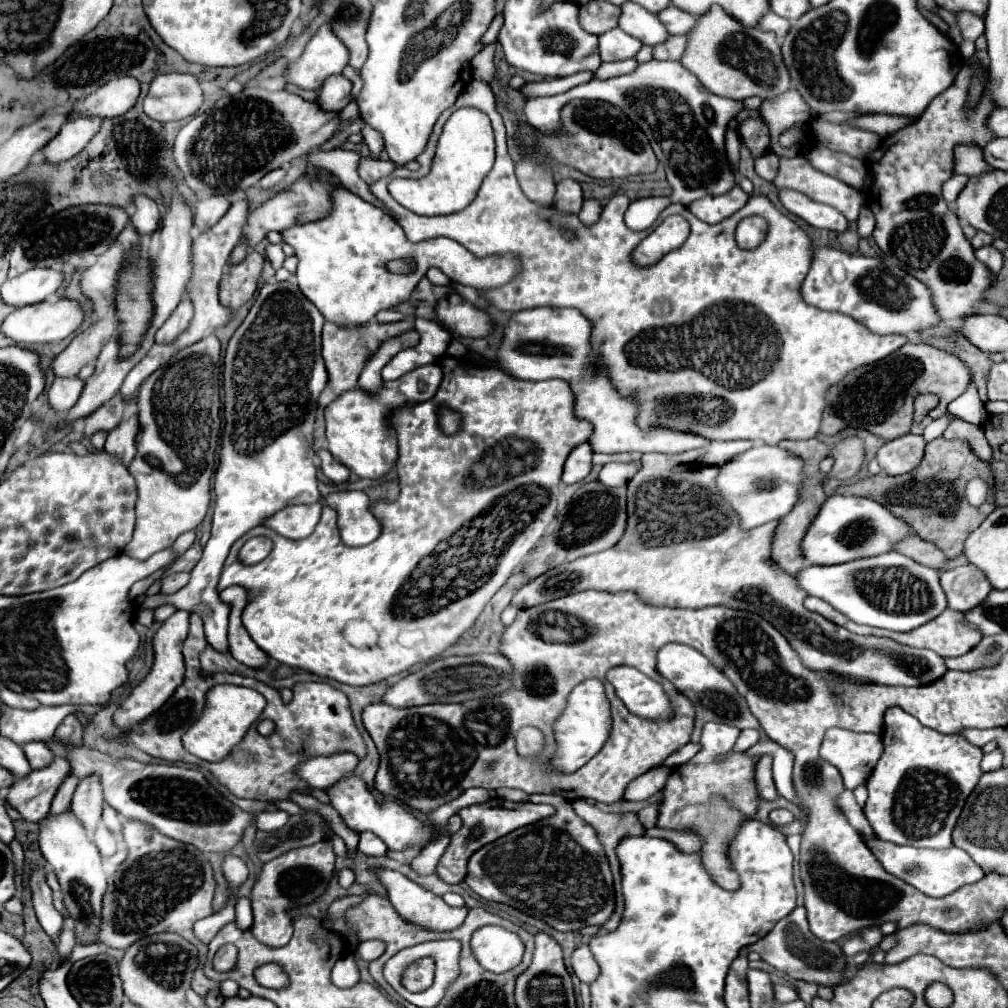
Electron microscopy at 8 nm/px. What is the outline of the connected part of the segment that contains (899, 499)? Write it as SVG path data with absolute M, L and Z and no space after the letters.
M936 438L926 444L926 454L924 454L920 466L914 468L914 472L908 472L902 476L886 476L886 474L868 476L854 484L840 486L840 488L836 488L836 492L876 500L878 504L888 508L896 518L900 518L908 526L912 526L920 538L936 544L946 554L946 558L956 558L962 554L962 546L964 546L964 540L968 538L968 534L972 530L976 530L980 526L980 522L996 508L994 498L990 498L986 504L982 504L978 508L968 504L966 484L968 484L968 480L972 480L976 476L992 482L990 466L984 460L980 460L978 456L974 458L974 452L968 448L966 442Z

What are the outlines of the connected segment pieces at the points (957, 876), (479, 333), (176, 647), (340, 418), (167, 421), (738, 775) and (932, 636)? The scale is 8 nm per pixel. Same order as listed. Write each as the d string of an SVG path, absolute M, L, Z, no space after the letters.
M876 838L876 840L868 842L868 848L872 850L872 854L880 860L880 864L888 872L892 872L900 880L912 884L914 888L918 888L926 896L934 896L934 898L948 896L950 892L958 890L960 886L974 884L976 880L980 880L984 876L982 868L968 854L964 854L960 848L954 848L954 846L946 848L946 850L930 850L930 848L888 844L888 842Z
M450 292L446 298L438 302L436 316L438 316L438 322L442 322L446 330L458 336L482 338L492 330L488 312L474 308L456 292Z
M176 610L156 632L152 644L154 644L154 664L148 676L130 692L130 696L120 704L120 708L114 712L114 722L120 730L126 730L132 724L138 724L144 720L148 714L156 712L172 694L174 690L182 684L184 680L184 660L182 660L182 642L186 640L188 634L188 612L186 610Z
M436 364L420 366L394 382L382 382L376 392L362 388L352 388L340 394L324 410L326 420L326 440L328 450L336 460L348 466L360 478L380 478L384 476L398 458L398 436L392 426L388 426L388 412L394 408L414 406L418 402L430 400L442 382L442 368Z
M206 336L204 340L180 350L164 366L160 366L138 392L138 420L140 434L136 436L138 454L130 462L128 470L138 484L136 502L136 530L124 554L136 560L148 560L152 554L166 550L174 540L194 530L208 512L210 506L210 478L216 468L216 446L220 434L220 342L216 336Z
M718 722L704 724L700 738L700 744L704 748L688 764L680 766L678 772L672 772L672 776L668 778L656 822L656 826L664 826L664 828L690 828L700 832L706 838L706 844L702 848L704 866L710 870L712 878L726 890L736 890L740 886L736 872L728 868L728 860L724 852L726 842L734 836L740 820L754 816L760 800L752 780L752 768L758 760L756 756L732 754L722 762L714 760L718 754L726 754L732 750L738 734L740 734L738 728L726 724L718 724Z
M826 608L828 612L820 612L824 618L836 618L836 624L838 626L842 626L842 628L846 628L846 630L852 630L852 632L856 632L856 634L862 634L862 636L866 636L866 634L874 634L874 636L886 636L886 638L892 638L892 640L896 640L896 642L900 642L900 644L906 644L906 646L914 646L914 648L928 648L928 650L934 650L938 656L942 656L942 658L948 658L948 656L960 656L960 654L966 654L972 646L976 646L978 642L980 642L980 632L976 632L976 628L972 628L972 626L968 626L968 624L964 624L964 618L962 618L962 614L960 612L952 612L952 610L946 610L946 612L942 612L936 620L930 620L928 624L924 624L924 626L920 626L920 628L916 628L916 630L912 630L912 632L908 632L908 634L900 634L900 632L888 632L888 630L878 630L878 628L872 628L872 626L860 626L860 624L852 624L846 616L840 616L840 612L836 612L836 610L832 610L832 608Z

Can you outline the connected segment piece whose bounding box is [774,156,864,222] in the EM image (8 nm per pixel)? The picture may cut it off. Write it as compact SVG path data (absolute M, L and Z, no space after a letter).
M794 156L794 158L782 158L780 160L780 170L778 170L778 176L774 180L774 186L776 188L790 188L790 190L796 190L804 196L808 196L810 200L814 202L820 202L820 204L828 204L832 208L836 208L840 214L846 216L846 220L856 220L858 214L860 214L860 208L864 204L864 196L860 192L856 192L854 188L846 186L844 182L832 178L832 176L824 176L822 172L818 172L816 168L812 168L812 164L804 158L804 156Z

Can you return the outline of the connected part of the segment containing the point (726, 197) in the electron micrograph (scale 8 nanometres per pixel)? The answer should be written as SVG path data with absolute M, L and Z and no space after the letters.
M734 184L734 188L726 194L720 196L704 196L692 204L688 204L688 210L700 218L702 222L708 224L716 224L728 216L732 216L736 210L742 208L742 204L750 198L750 194L746 194L738 184Z

